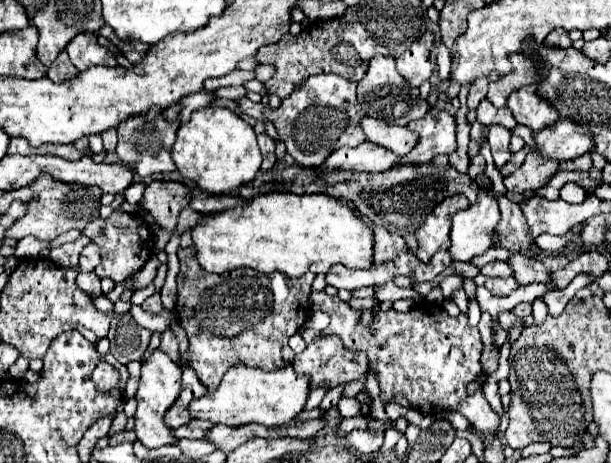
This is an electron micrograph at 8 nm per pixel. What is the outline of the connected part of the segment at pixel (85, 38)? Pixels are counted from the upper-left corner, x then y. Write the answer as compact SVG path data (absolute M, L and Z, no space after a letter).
M82 32L80 36L76 36L76 40L70 40L66 52L68 52L72 64L80 72L87 70L90 66L96 66L96 64L118 66L114 54L108 52L106 48L102 48L96 42L96 34L92 34L92 32Z

